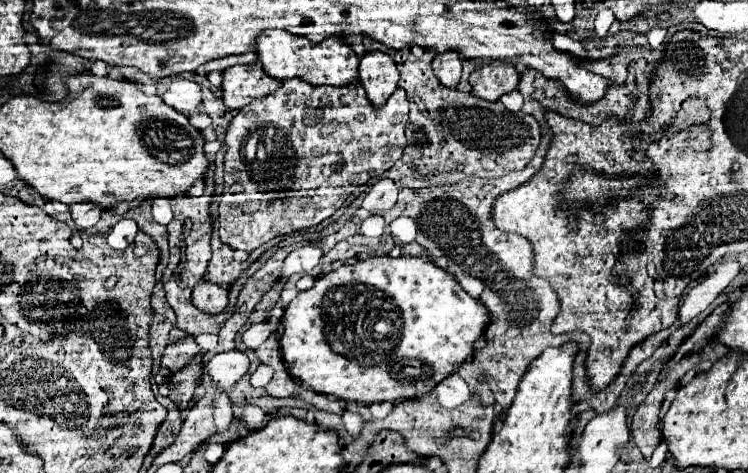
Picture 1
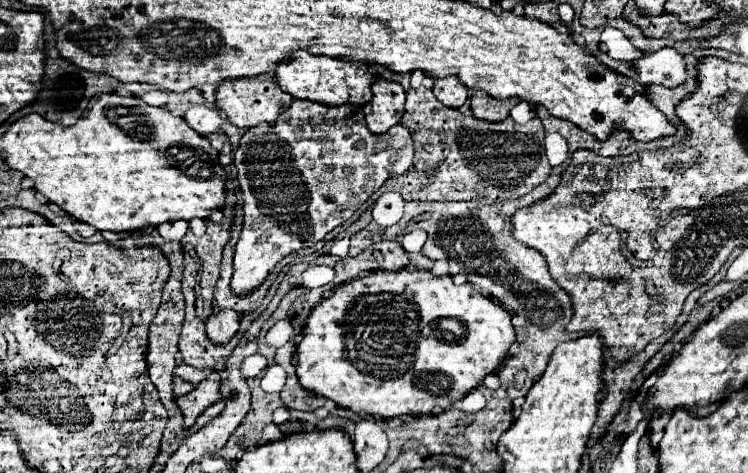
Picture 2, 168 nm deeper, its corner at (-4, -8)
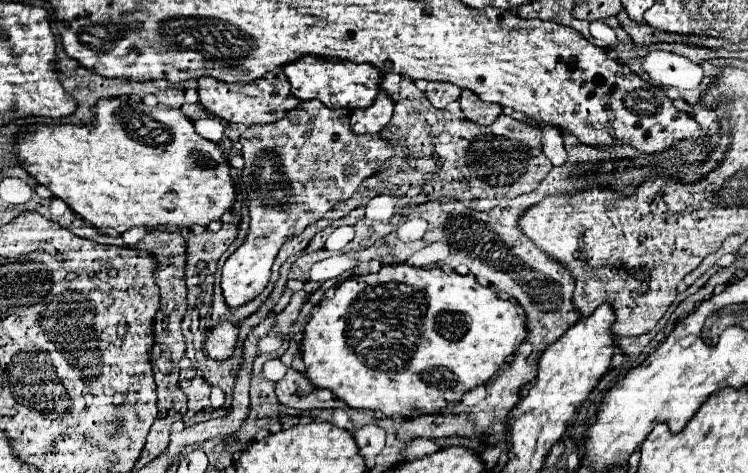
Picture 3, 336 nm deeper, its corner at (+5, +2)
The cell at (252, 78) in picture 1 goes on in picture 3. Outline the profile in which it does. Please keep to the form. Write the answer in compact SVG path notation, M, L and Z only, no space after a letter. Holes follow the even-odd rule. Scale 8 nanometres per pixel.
M276 74L274 78L258 78L248 84L240 84L240 82L230 84L230 82L220 82L212 76L204 76L198 80L198 94L200 94L202 106L208 112L212 112L218 118L224 118L226 122L236 122L236 124L246 124L246 126L276 122L284 116L284 112L300 104L300 100L292 96L284 74L282 76Z

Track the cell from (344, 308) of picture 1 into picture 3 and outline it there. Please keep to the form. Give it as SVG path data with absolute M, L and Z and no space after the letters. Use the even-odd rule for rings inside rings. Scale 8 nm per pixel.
M398 264L398 266L382 266L380 272L376 274L366 274L366 276L352 276L346 282L342 282L332 298L326 298L318 304L314 310L312 318L306 324L306 332L300 344L304 364L306 364L306 378L316 386L316 388L328 388L338 400L344 400L350 408L364 408L364 410L378 410L384 416L408 416L412 410L418 412L440 412L446 404L456 402L462 398L464 392L468 392L474 386L486 384L506 362L510 354L516 352L520 342L526 338L526 316L524 310L518 308L516 304L508 300L500 300L494 292L492 286L482 286L472 274L460 276L456 272L446 274L442 268L414 268L408 264Z

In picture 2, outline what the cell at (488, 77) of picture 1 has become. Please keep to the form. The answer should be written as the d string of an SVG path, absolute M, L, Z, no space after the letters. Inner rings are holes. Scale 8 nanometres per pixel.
M477 90L471 96L471 112L475 118L485 120L485 122L503 122L517 102L519 102L517 98L497 100L497 98L491 98L487 94L481 94L481 90Z

